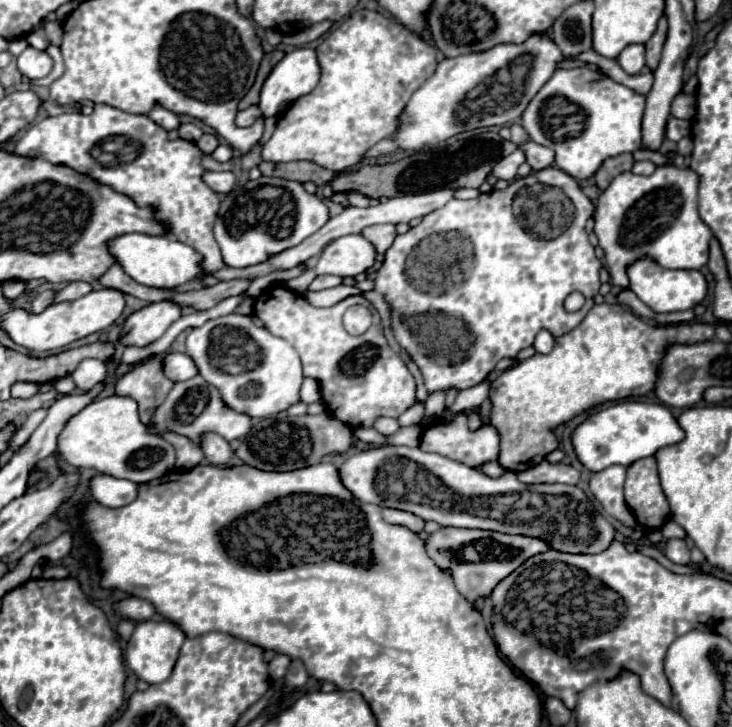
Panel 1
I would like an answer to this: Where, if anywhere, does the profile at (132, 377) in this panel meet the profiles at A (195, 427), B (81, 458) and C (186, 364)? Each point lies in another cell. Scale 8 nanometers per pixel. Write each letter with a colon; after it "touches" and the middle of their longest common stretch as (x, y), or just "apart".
A: touches (162, 403)
B: touches (137, 407)
C: touches (164, 371)

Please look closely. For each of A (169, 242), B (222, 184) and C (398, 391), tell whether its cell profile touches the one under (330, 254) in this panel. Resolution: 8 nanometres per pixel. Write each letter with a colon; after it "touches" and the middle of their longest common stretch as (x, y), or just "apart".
A: apart
B: apart
C: touches (292, 290)

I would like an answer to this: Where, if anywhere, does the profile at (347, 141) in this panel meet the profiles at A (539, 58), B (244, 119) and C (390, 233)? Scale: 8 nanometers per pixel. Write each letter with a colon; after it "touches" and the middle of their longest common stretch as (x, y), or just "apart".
A: touches (403, 112)
B: apart
C: apart

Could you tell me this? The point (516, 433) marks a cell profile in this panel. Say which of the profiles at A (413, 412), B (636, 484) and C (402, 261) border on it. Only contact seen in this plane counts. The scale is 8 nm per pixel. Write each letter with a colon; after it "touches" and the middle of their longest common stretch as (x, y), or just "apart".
A: apart
B: apart
C: touches (576, 326)

